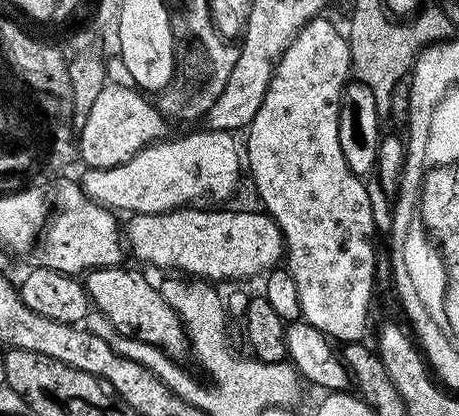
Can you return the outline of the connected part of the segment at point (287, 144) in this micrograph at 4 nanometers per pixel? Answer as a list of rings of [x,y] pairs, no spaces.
[[[325,17],[310,19],[296,33],[290,44],[284,49],[282,56],[278,58],[278,63],[274,67],[274,75],[271,83],[267,87],[263,104],[257,110],[253,120],[251,120],[244,139],[244,163],[248,168],[248,175],[254,178],[254,187],[258,190],[258,195],[262,198],[261,206],[266,214],[272,216],[276,225],[282,230],[282,242],[284,244],[284,263],[292,273],[292,281],[296,281],[296,289],[300,292],[300,309],[302,319],[312,324],[320,333],[324,333],[327,339],[338,345],[356,343],[367,338],[366,322],[370,319],[370,298],[374,295],[374,226],[372,215],[372,204],[368,199],[366,184],[359,176],[348,169],[348,161],[344,161],[344,152],[340,149],[340,97],[342,90],[346,88],[348,80],[351,78],[350,69],[350,44],[347,36],[342,35],[329,23]]]

